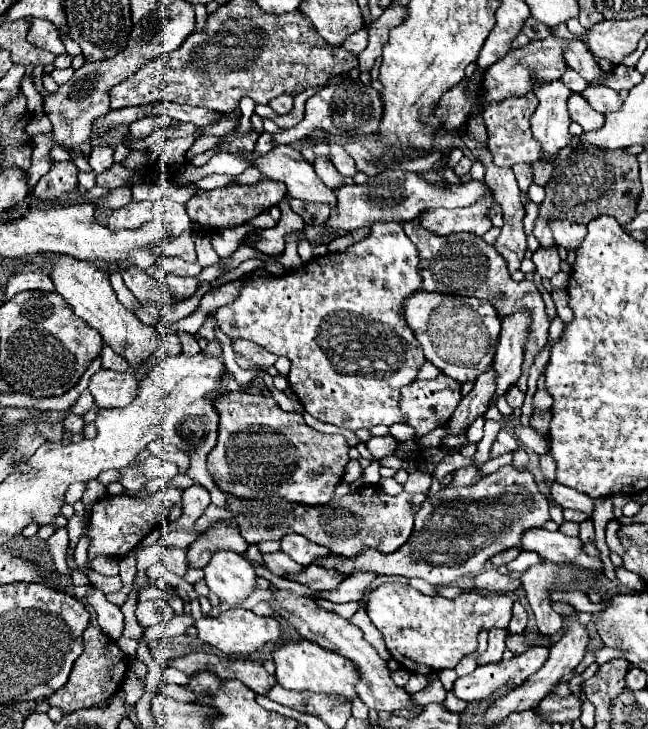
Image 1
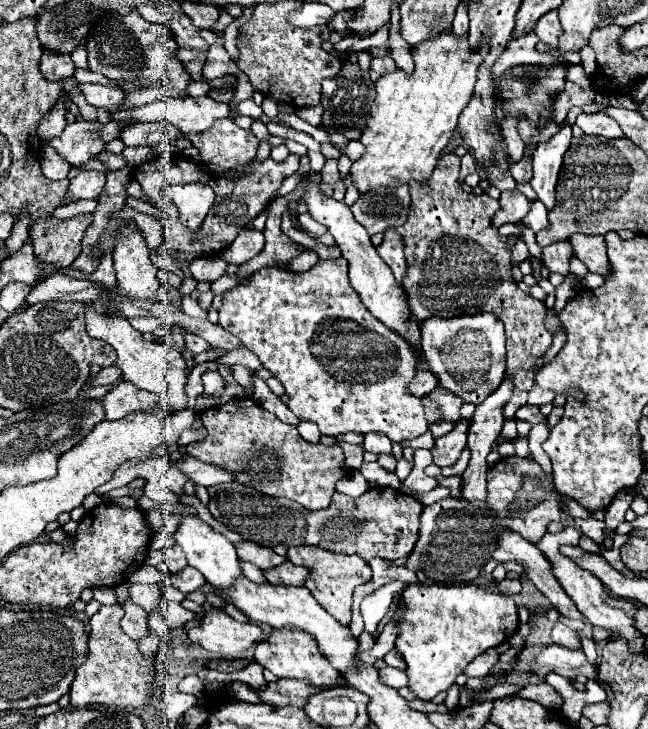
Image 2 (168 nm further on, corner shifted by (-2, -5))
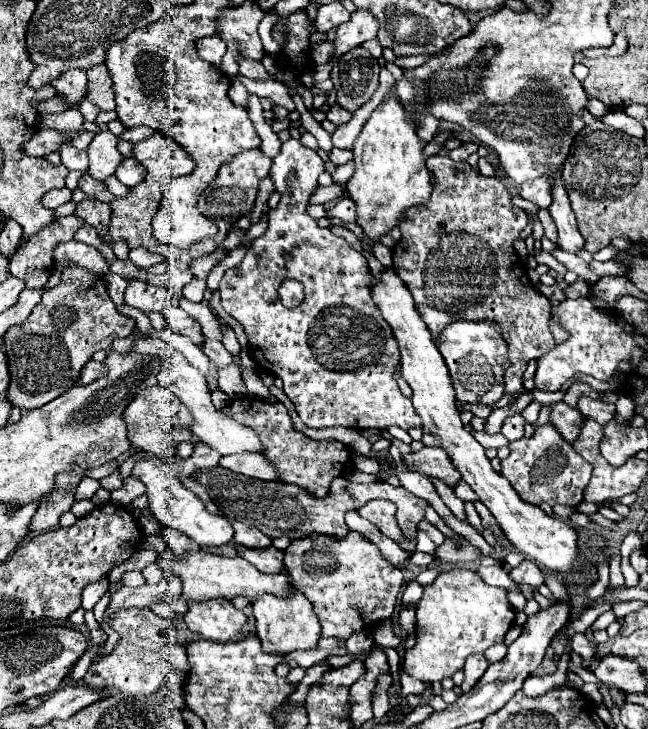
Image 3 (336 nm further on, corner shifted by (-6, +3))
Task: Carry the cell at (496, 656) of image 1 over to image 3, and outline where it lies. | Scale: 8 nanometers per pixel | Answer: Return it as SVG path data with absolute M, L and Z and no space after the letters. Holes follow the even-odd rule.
M472 654L466 658L466 664L464 664L464 682L462 682L462 690L468 692L472 688L472 684L476 684L482 676L482 672L486 672L488 668L488 660L484 654Z

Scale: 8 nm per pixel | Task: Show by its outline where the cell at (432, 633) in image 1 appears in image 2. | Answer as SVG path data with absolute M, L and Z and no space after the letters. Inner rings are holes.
M410 584L402 594L400 600L404 600L406 610L394 616L402 616L400 622L400 634L396 640L396 648L402 652L408 672L408 688L412 694L420 700L432 700L436 694L448 690L456 676L464 672L464 668L482 652L488 648L494 648L506 640L510 640L516 634L516 628L520 624L516 600L512 596L492 592L474 584Z

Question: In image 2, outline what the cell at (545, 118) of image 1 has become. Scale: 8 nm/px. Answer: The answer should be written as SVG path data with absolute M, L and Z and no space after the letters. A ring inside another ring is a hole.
M562 126L560 132L556 136L552 136L550 142L540 144L534 152L532 164L534 164L534 174L530 180L530 186L536 192L536 198L540 202L544 202L544 206L548 208L548 212L554 208L556 204L556 182L558 182L558 172L560 172L560 164L562 164L562 156L568 150L572 140L572 130L570 126Z

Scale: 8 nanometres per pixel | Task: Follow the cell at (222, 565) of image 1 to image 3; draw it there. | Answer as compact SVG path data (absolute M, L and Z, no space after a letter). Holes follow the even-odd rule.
M140 460L132 468L132 476L140 478L146 484L146 496L148 496L148 506L152 514L168 528L180 530L186 534L190 540L194 540L200 548L210 548L210 546L224 546L232 540L232 524L226 516L212 514L206 510L202 500L192 494L188 488L182 486L180 478L174 476L172 468L162 462L162 460Z

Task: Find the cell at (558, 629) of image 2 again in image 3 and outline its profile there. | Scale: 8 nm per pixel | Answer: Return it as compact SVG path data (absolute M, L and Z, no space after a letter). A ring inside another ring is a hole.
M574 632L574 634L570 634L568 638L570 638L570 642L572 642L572 650L578 652L578 654L584 658L584 664L582 664L582 666L584 666L584 668L590 666L590 664L594 662L594 656L598 654L598 650L594 650L594 648L590 646L590 640L586 638L586 634Z

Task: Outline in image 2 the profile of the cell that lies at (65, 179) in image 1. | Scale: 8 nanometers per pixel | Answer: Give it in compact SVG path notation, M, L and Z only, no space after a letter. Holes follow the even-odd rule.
M78 214L70 220L38 220L32 228L36 260L56 270L70 266L82 252L82 238L90 224L92 214Z

